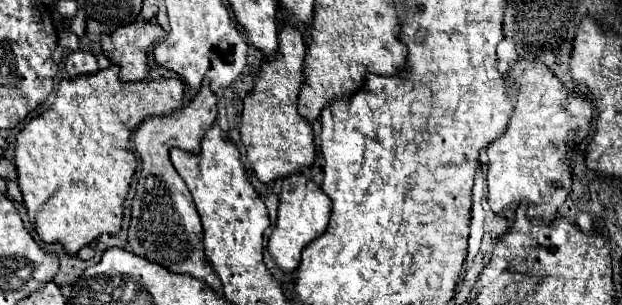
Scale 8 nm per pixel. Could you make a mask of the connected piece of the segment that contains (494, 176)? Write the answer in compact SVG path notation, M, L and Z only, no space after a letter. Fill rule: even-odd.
M516 61L512 71L508 73L508 81L514 83L518 91L516 91L514 111L510 115L504 135L488 145L488 175L486 175L488 203L496 215L502 215L504 207L510 207L512 203L516 205L526 203L528 215L548 223L570 193L572 179L570 179L570 167L566 163L566 155L570 147L574 147L588 135L592 107L578 95L570 95L562 87L562 83L556 77L552 77L552 71L548 71L548 67L544 67L542 63Z

